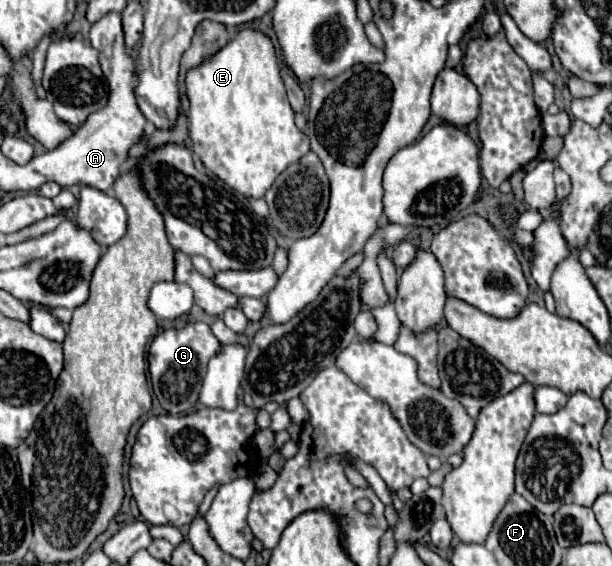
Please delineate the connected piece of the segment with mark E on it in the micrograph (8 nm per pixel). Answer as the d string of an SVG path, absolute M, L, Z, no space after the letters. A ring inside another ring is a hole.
M238 32L236 38L230 40L218 54L186 74L186 90L190 100L188 130L194 152L212 174L216 174L220 180L224 180L230 188L244 194L246 198L262 198L266 190L274 184L276 176L284 172L284 168L288 168L288 164L294 164L296 160L300 160L300 156L310 152L308 136L294 124L294 110L288 102L280 78L280 66L274 54L274 46L270 38L262 32Z

